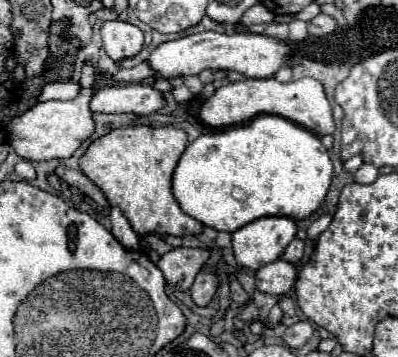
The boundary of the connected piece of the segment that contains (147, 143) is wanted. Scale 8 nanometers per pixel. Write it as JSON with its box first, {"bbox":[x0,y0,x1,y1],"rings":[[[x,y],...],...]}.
{"bbox":[80,126,202,234],"rings":[[[124,126],[92,142],[80,160],[80,168],[104,192],[106,200],[124,212],[138,234],[200,234],[202,224],[184,214],[172,194],[172,174],[186,146],[186,132],[174,126]]]}

